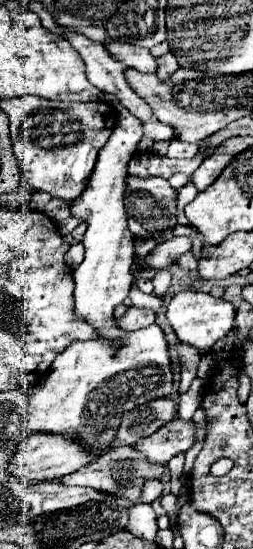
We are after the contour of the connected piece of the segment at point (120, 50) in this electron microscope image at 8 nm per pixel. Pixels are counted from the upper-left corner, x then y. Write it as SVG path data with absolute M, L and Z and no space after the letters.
M105 39L101 43L103 43L103 47L107 47L111 57L119 59L127 67L133 67L141 73L153 73L157 69L155 57L145 47L137 47L137 45L131 45L131 43L121 43L117 39Z

